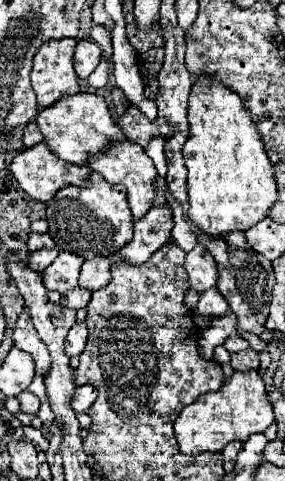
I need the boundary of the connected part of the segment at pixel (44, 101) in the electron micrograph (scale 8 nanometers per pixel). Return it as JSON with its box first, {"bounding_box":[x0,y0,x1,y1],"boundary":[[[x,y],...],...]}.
{"bounding_box":[31,39,79,107],"boundary":[[[51,39],[37,51],[31,83],[41,107],[49,107],[63,95],[79,93],[79,79],[73,69],[73,47],[75,39]]]}

